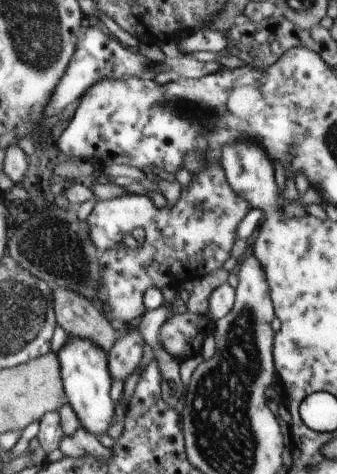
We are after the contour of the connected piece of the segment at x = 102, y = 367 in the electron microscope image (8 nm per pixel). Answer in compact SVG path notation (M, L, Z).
M68 336L67 342L55 354L61 366L64 401L69 403L75 411L80 426L83 426L95 438L103 440L109 435L107 426L113 416L113 402L109 398L109 384L111 384L110 372L107 372L109 360L105 360L102 347L91 339Z

